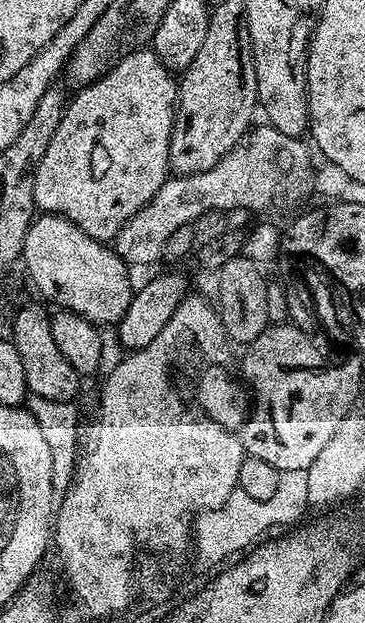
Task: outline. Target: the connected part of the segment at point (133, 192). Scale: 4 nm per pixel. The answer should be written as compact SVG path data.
M140 49L129 53L117 65L113 65L95 83L90 83L88 87L76 90L73 98L68 102L65 113L61 117L61 125L53 133L53 141L49 141L49 149L45 149L45 157L35 170L35 180L33 181L33 197L35 206L40 212L49 215L60 215L65 217L73 225L77 225L89 237L93 237L99 243L107 243L114 240L122 227L136 215L148 201L161 189L161 185L169 178L169 141L171 140L171 130L175 124L175 105L177 102L177 79L173 72L155 56L154 50Z

